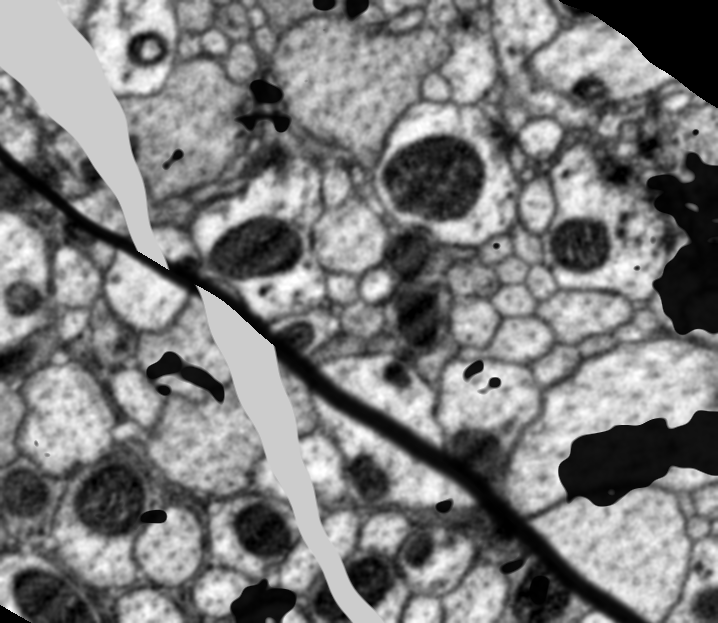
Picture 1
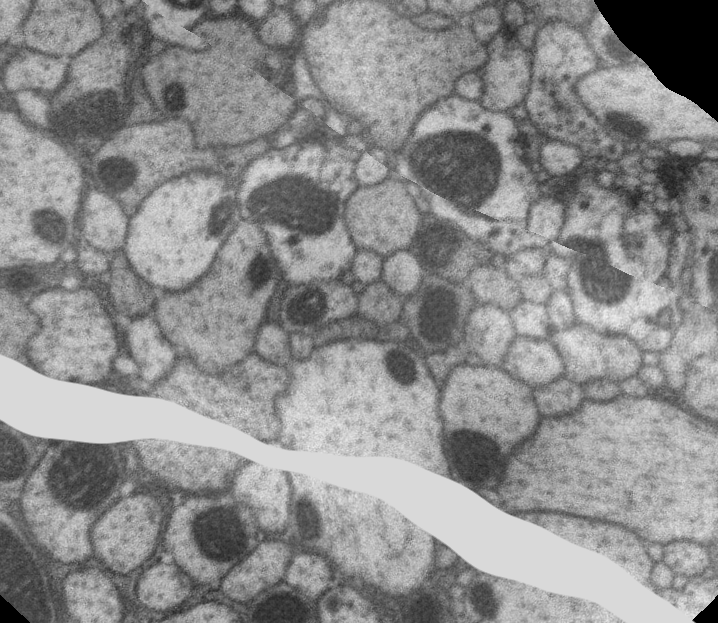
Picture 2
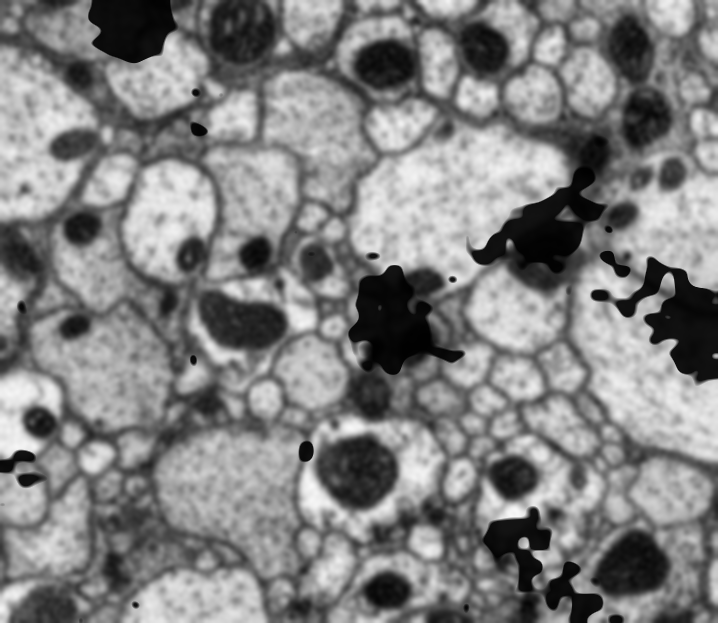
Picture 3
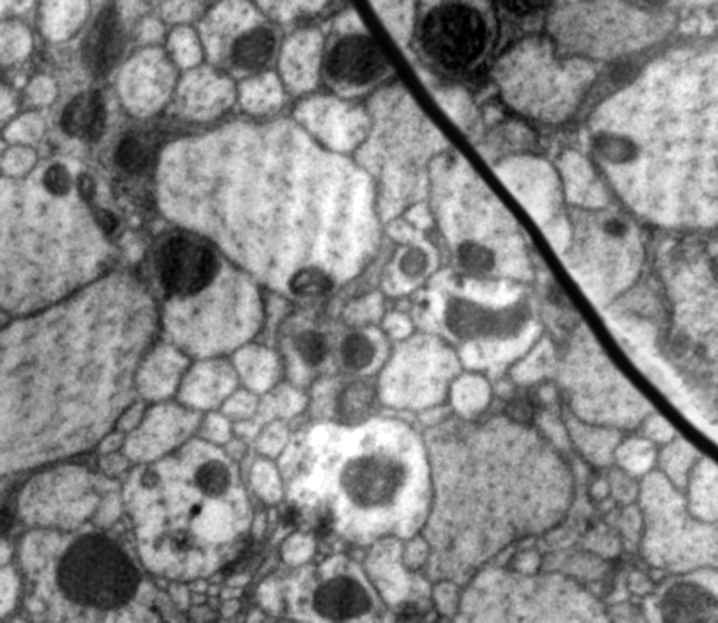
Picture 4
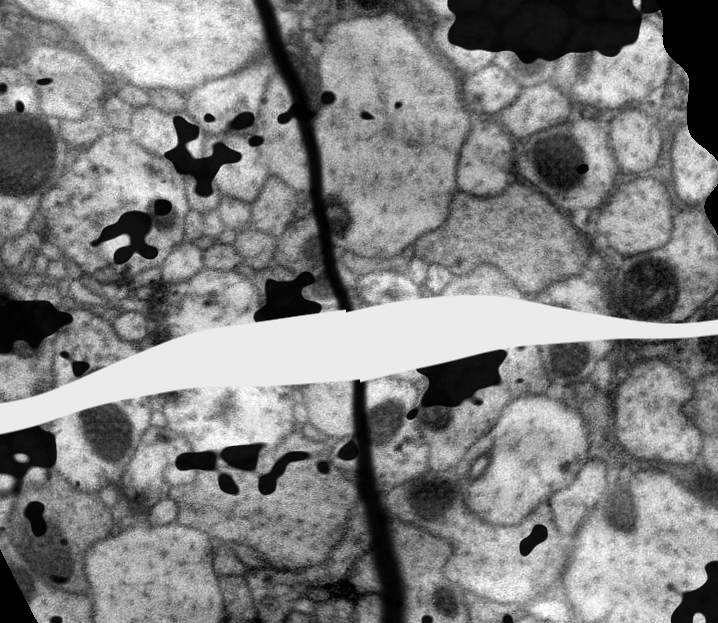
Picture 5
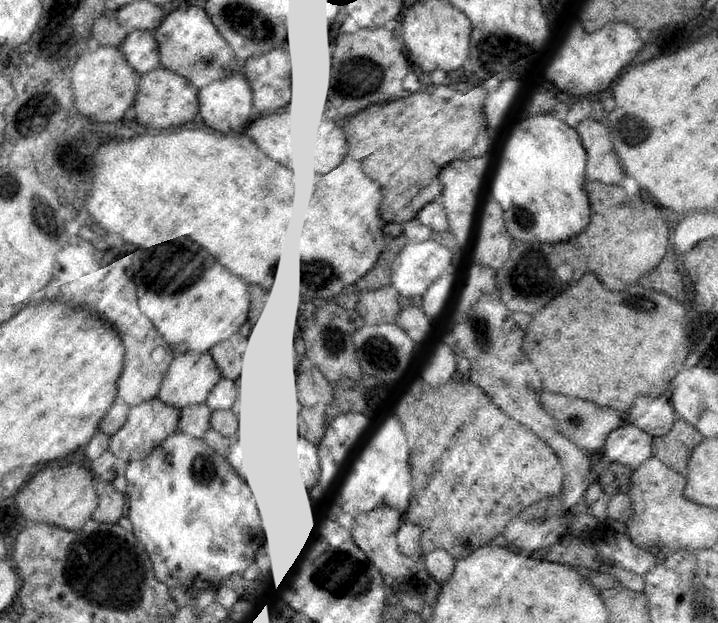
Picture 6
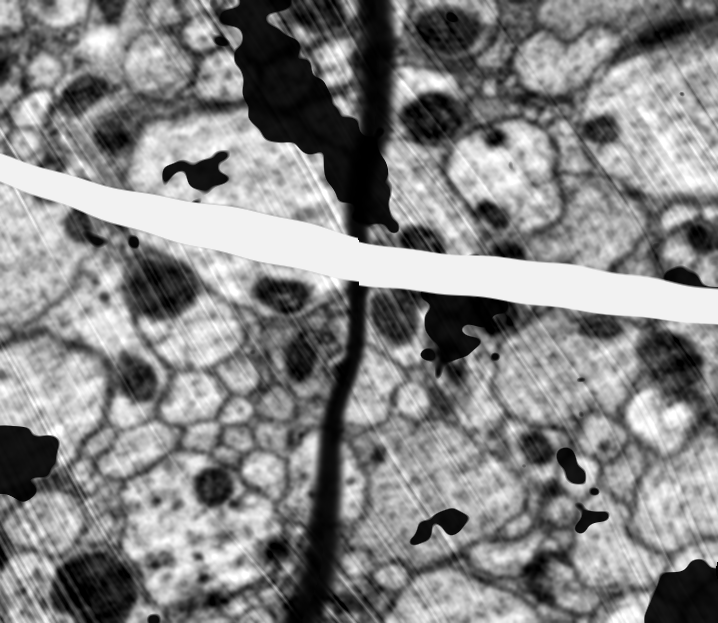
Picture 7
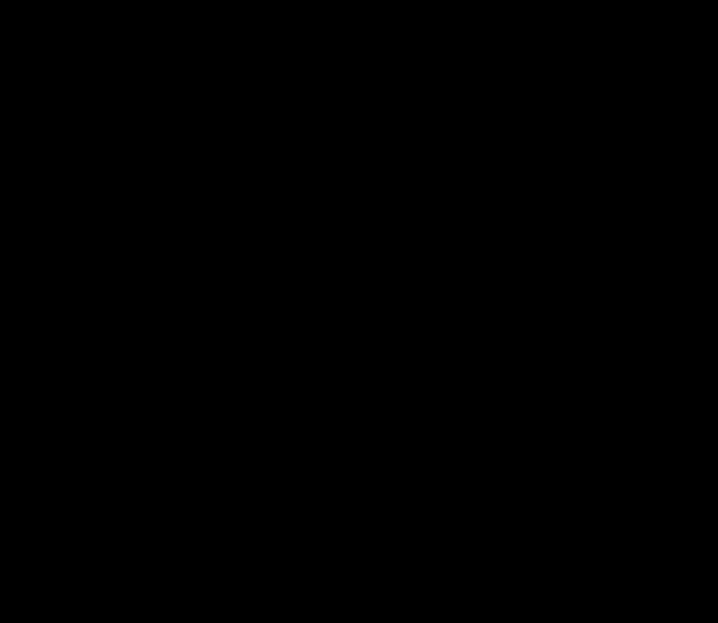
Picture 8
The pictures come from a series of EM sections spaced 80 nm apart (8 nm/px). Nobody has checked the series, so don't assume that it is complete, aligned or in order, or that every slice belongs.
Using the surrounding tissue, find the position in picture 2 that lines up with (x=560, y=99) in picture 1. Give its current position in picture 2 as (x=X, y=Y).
(x=584, y=125)

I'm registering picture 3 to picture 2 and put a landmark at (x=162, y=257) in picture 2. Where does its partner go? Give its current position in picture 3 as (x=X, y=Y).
(x=172, y=195)

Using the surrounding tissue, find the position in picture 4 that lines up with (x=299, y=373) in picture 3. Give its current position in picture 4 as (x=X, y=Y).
(x=437, y=373)

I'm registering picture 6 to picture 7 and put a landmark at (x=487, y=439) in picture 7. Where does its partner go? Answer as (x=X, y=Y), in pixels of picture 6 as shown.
(x=512, y=406)

